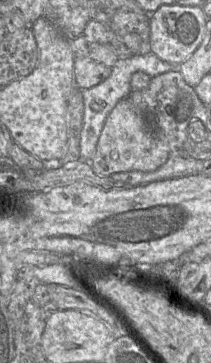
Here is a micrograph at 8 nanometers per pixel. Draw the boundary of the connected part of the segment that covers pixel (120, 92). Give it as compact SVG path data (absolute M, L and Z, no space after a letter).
M154 53L134 55L129 59L119 59L115 66L112 67L112 72L109 78L102 83L89 89L82 89L84 99L84 119L80 138L81 160L91 163L95 155L98 140L105 121L117 103L122 99L128 98L130 95L132 91L131 78L135 72L145 72L152 78L165 72L177 69L179 69L179 65L173 65L165 62Z

